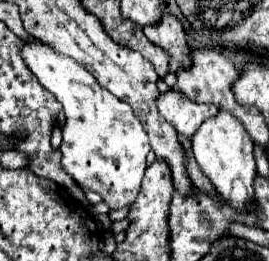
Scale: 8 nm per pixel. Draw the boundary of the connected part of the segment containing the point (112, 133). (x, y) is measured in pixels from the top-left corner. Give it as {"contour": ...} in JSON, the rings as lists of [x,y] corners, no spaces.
{"contour":[[[36,38],[24,40],[20,54],[38,82],[64,106],[66,124],[62,126],[60,146],[62,168],[80,186],[98,192],[112,210],[130,206],[140,192],[140,182],[146,170],[146,154],[150,152],[148,136],[132,108],[104,90],[76,60],[54,52],[52,46],[46,46]]]}

